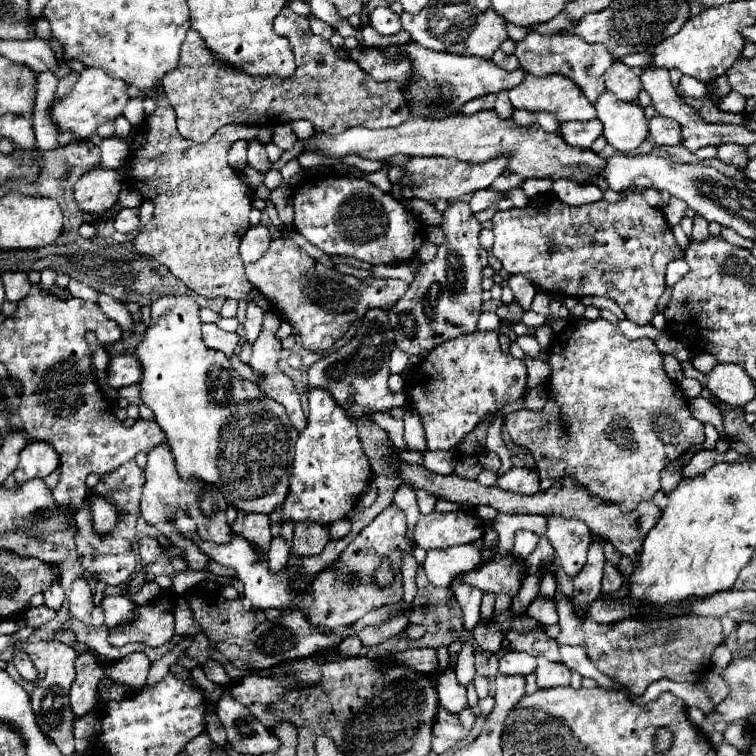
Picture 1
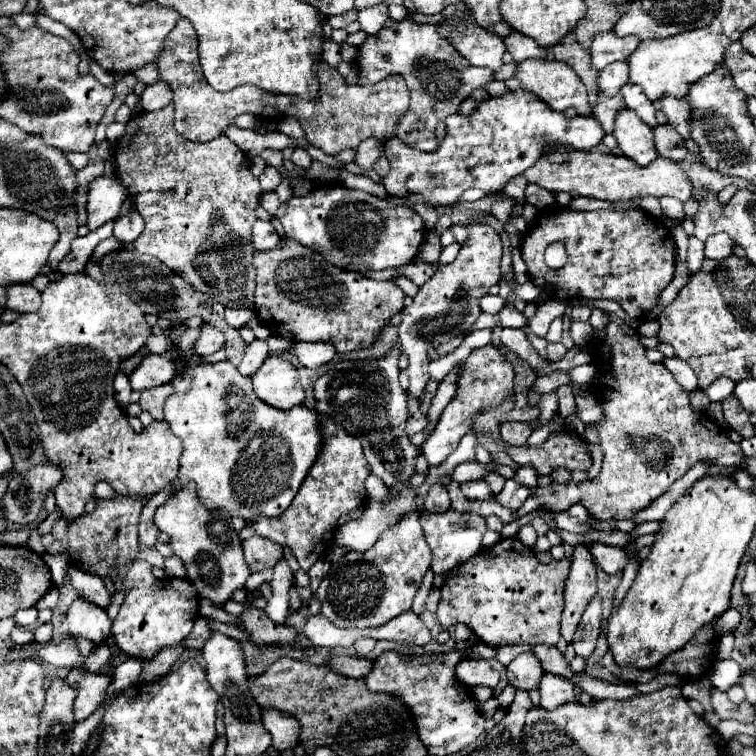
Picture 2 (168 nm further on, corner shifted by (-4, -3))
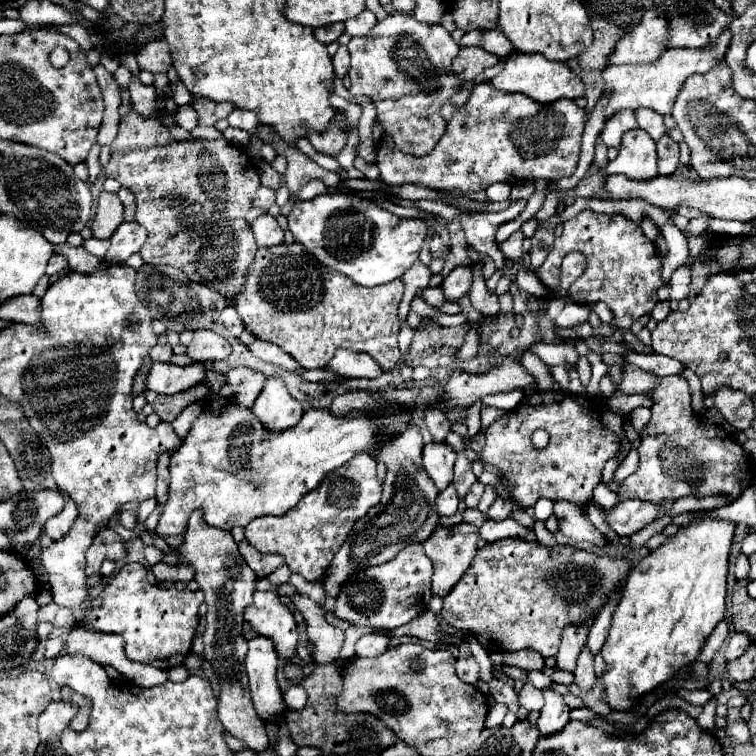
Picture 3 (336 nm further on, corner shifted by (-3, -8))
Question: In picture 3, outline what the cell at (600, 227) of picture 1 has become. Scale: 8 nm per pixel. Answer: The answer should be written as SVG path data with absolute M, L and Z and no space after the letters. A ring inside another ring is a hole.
M582 211L570 221L564 223L564 233L554 241L554 249L546 257L544 265L540 267L540 281L552 291L560 283L560 265L562 265L562 255L570 251L580 251L586 255L586 273L578 281L572 283L570 287L570 299L580 305L592 305L598 301L604 301L608 309L612 311L614 319L612 325L618 329L630 329L630 325L642 317L652 313L656 305L656 291L662 287L662 263L656 255L654 243L642 233L642 229L630 221L624 215L604 215L604 213L594 213L594 211Z

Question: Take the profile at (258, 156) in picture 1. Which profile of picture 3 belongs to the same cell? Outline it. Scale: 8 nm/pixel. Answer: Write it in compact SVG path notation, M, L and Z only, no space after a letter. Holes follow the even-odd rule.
M260 185L260 189L256 191L256 197L252 199L252 207L260 207L260 209L268 211L274 205L274 201L276 201L274 191L268 189L268 187L264 187L264 185Z

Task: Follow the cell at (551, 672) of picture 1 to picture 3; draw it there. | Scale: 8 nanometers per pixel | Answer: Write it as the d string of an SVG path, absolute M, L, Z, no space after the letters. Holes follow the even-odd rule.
M544 689L544 707L540 711L540 719L538 719L538 731L540 737L548 737L554 735L558 731L564 729L564 725L570 721L570 707L564 705L562 695L558 695L552 689Z

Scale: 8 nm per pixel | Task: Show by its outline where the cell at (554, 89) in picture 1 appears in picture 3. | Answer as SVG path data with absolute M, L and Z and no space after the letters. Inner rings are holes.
M514 51L510 57L504 59L504 69L490 81L494 87L506 93L524 93L536 103L552 103L556 99L578 99L584 97L586 89L578 75L566 65L558 61L548 61L544 55L538 53L518 53Z

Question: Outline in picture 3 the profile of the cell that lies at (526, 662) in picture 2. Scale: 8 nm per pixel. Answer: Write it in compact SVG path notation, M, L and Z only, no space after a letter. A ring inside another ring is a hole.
M526 683L522 687L522 691L518 693L518 703L520 703L520 707L524 707L528 711L540 711L544 705L542 691L538 691L532 683Z

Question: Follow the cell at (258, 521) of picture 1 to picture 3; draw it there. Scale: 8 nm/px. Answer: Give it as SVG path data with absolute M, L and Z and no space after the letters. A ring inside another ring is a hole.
M246 541L238 543L238 551L244 557L244 561L254 569L254 573L258 577L266 577L274 569L278 569L278 567L284 565L284 559L280 555L262 555L254 547L250 547L250 543L246 543Z

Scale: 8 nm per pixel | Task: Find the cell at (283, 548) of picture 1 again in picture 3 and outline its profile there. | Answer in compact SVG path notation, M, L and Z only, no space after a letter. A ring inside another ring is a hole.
M256 591L254 603L246 609L246 621L254 631L260 631L276 643L276 651L284 661L296 657L298 629L292 611L280 603L278 593Z

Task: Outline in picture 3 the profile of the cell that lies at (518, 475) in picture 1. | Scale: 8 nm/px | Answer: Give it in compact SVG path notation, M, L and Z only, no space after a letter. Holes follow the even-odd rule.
M496 499L492 503L492 507L486 511L486 519L490 519L490 521L504 521L510 515L512 515L512 503L504 501L504 499Z

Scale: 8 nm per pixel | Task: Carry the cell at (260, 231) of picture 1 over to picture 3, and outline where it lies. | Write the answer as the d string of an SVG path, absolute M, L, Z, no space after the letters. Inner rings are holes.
M264 213L252 223L254 237L260 247L272 247L278 243L284 243L284 229L278 225L276 217Z

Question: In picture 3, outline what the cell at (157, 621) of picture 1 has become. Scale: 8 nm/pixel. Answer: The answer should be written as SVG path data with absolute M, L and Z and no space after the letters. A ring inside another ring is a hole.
M128 563L120 573L108 579L110 583L98 597L88 599L82 625L94 631L118 633L126 641L126 655L132 661L172 669L184 665L192 649L192 639L198 627L198 607L204 601L202 591L160 589L146 579L146 567Z

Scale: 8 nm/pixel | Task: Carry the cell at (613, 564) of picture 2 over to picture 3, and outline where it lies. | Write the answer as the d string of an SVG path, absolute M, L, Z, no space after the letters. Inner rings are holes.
M558 501L554 503L554 515L558 519L560 531L574 541L574 537L582 537L584 541L590 541L598 547L606 547L606 539L604 535L588 521L586 513L574 505L574 503L566 503L566 501Z

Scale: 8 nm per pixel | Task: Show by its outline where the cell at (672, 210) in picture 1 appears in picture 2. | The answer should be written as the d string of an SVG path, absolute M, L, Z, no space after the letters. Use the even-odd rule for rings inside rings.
M567 150L567 162L557 164L549 160L549 154L545 152L535 166L523 172L525 178L549 192L569 192L573 198L579 196L591 196L599 200L631 200L635 196L673 196L681 202L689 200L689 194L693 192L693 184L687 178L687 174L671 160L657 158L651 162L651 166L641 168L637 162L633 162L627 156L621 154L609 154L609 152L583 152L583 150Z

